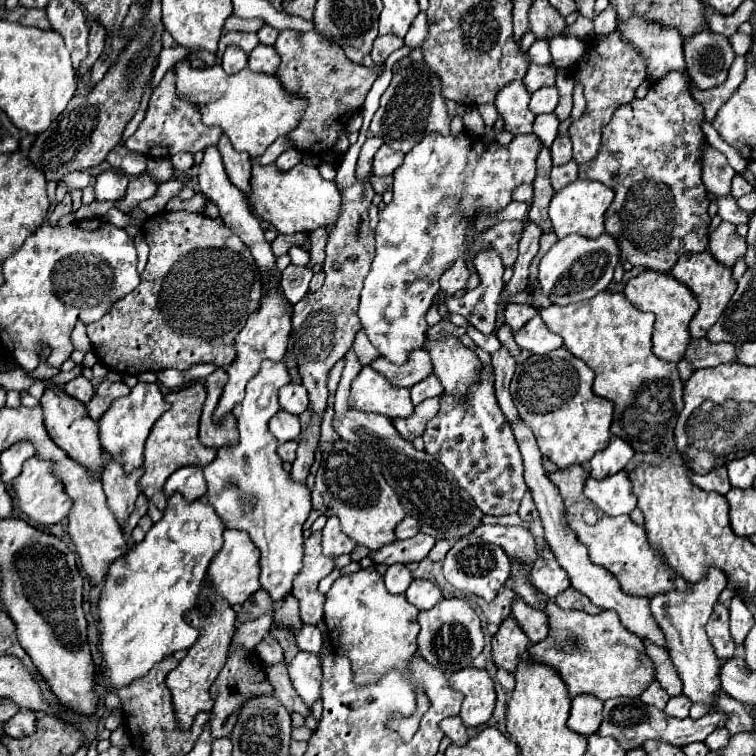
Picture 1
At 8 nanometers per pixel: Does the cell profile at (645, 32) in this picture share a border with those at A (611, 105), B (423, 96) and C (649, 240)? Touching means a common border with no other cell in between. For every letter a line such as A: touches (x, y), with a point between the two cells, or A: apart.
A: touches (635, 50)
B: apart
C: touches (668, 72)

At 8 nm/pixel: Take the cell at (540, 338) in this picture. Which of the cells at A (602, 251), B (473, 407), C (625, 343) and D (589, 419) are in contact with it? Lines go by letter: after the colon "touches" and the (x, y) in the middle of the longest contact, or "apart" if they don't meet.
A: apart
B: apart
C: touches (551, 329)
D: touches (549, 353)

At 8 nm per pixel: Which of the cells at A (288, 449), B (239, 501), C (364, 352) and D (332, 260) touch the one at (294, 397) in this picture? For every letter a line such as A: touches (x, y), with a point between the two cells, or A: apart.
A: apart
B: touches (278, 394)
C: apart
D: touches (307, 393)

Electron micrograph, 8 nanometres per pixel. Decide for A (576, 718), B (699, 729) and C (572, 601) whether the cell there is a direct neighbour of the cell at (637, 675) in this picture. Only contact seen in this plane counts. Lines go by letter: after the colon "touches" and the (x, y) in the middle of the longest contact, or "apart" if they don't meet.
A: touches (589, 693)
B: touches (621, 697)
C: touches (575, 609)

